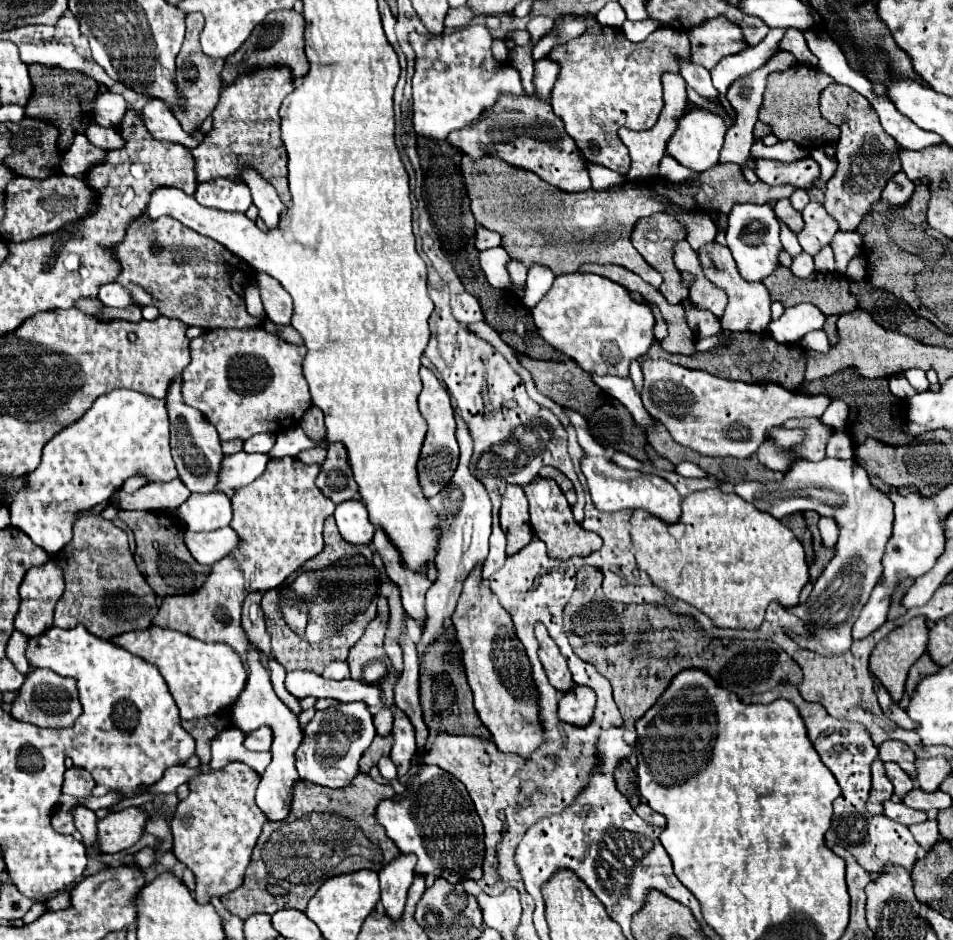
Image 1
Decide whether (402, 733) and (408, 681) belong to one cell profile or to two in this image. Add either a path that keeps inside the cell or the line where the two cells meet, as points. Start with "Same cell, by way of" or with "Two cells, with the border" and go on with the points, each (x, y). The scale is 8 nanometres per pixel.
Two cells, with the border (394, 703), (402, 711), (404, 711), (404, 713), (407, 715), (407, 718), (410, 720), (410, 723), (412, 723), (415, 729), (415, 740), (418, 752)

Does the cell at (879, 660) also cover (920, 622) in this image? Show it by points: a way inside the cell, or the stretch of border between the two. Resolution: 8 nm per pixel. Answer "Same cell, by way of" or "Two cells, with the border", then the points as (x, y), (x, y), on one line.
Same cell, by way of (901, 644)

